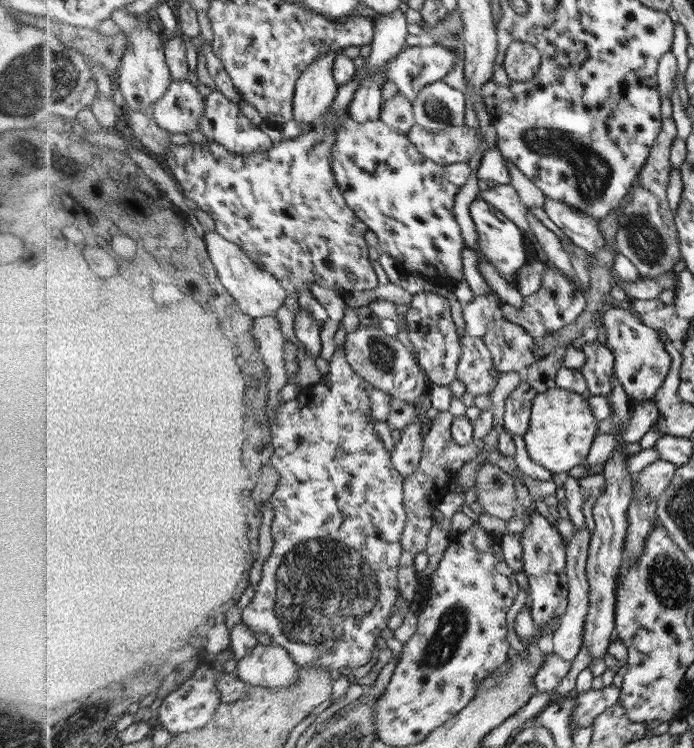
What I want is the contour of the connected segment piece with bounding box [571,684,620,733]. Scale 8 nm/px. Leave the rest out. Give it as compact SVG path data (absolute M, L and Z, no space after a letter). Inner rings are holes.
M613 684L580 693L571 716L571 732L582 728L586 724L586 718L596 718L602 711L614 706L619 702L619 694L620 691Z

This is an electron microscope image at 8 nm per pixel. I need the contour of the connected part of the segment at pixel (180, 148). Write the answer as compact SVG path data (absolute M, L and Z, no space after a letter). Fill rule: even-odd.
M365 62L362 68L356 69L352 80L339 86L332 108L321 120L314 122L313 129L304 136L284 140L270 150L252 154L238 154L228 146L208 139L207 143L175 145L165 157L188 198L214 218L216 230L228 240L243 246L256 262L274 273L286 287L288 296L299 298L301 290L311 292L314 284L332 290L337 287L343 298L378 286L376 274L368 260L368 244L364 240L366 223L345 201L332 167L337 121L349 108L367 72L369 66Z

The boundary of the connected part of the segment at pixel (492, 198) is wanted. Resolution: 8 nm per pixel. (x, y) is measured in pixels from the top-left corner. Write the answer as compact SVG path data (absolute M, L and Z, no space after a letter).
M510 183L496 184L493 188L480 191L478 195L500 210L506 218L514 222L523 234L524 242L529 247L529 250L537 254L538 260L541 260L542 263L549 260L549 256L530 228L530 223L527 219L527 212L530 210L528 210L527 206L524 206L516 189Z

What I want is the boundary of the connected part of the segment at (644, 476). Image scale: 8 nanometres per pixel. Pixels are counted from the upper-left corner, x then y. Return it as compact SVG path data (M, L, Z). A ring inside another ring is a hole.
M658 459L654 464L636 474L631 502L634 497L648 497L657 500L672 482L676 469L675 464Z

